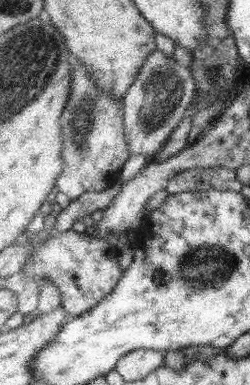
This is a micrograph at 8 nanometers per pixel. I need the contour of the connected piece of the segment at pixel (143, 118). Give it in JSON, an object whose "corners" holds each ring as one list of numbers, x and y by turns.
{"corners":[[155,50,147,58,142,69,139,70,135,85,122,101,126,140,130,144,131,154,146,155,152,162,153,157,163,149,169,135,185,117,186,110,195,99,194,86,190,70,177,64,172,57,163,54,163,51]]}

